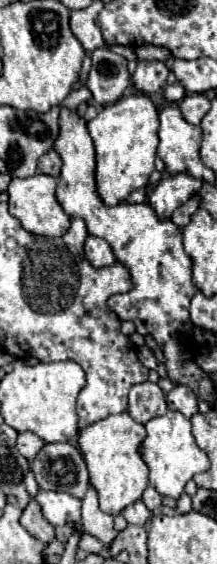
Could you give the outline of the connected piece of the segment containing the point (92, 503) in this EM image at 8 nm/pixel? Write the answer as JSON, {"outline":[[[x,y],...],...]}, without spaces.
{"outline":[[[90,487],[90,491],[82,499],[82,525],[86,533],[96,537],[104,547],[110,547],[110,543],[118,535],[118,531],[114,529],[114,517],[110,513],[100,511],[98,507],[98,495],[94,487]]]}

